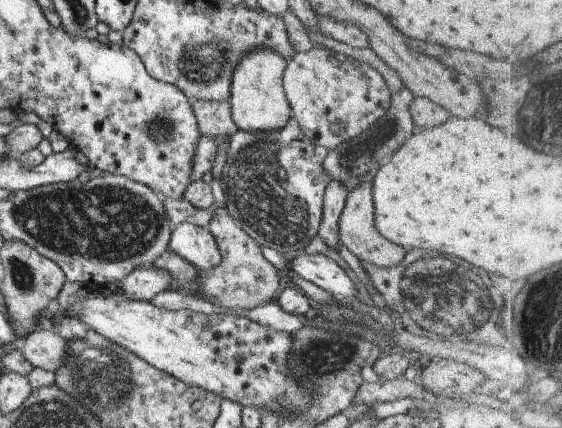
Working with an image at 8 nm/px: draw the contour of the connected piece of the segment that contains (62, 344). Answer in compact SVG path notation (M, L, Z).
M42 326L31 331L19 345L22 357L32 366L49 372L55 372L66 356L66 344L69 341L60 337L55 329Z

